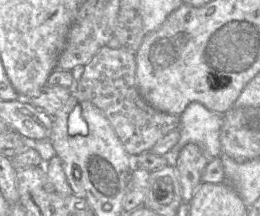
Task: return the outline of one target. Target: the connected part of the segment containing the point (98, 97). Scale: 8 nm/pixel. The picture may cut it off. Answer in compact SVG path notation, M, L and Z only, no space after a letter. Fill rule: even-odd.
M107 45L100 48L84 66L72 94L78 100L91 102L105 115L131 157L149 152L158 141L180 126L179 115L161 112L141 97L136 83L135 53L124 48L111 49Z

